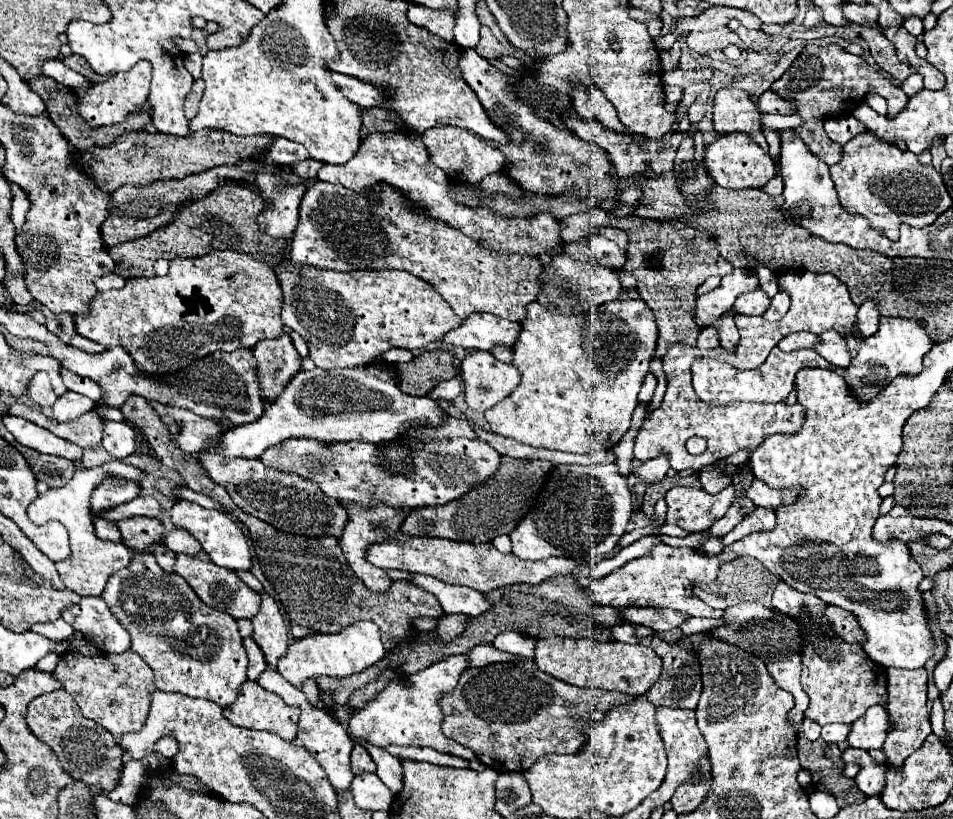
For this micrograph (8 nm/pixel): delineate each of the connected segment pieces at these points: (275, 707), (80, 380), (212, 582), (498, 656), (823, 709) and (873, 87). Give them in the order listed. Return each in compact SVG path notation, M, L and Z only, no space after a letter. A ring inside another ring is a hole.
M246 681L232 705L224 709L224 717L238 727L248 727L248 729L262 729L270 733L278 733L284 741L294 741L296 731L298 731L298 721L300 721L300 707L286 705L280 697L274 693L258 687L254 681Z
M60 367L60 375L62 375L62 381L64 385L70 389L70 391L76 391L76 393L82 393L94 401L100 401L102 399L102 391L98 387L98 383L90 381L88 377L80 377L76 373L70 373L68 369Z
M206 553L176 555L174 571L180 577L184 577L184 581L194 589L194 593L200 597L200 601L206 603L208 607L224 611L224 613L232 615L234 619L252 619L258 613L260 595L254 589L250 589L232 569L214 565L214 561L210 561L210 557Z
M478 645L478 647L472 647L468 653L468 663L470 667L484 667L488 663L500 663L500 661L514 661L518 657L514 655L508 655L508 653L502 653L498 649L494 649L492 645Z
M784 581L776 585L772 595L772 607L796 617L796 619L812 619L800 621L803 645L802 651L802 689L810 697L810 707L806 709L806 717L812 721L826 725L826 723L854 723L856 717L862 717L868 707L880 703L886 705L886 669L866 657L858 645L846 645L835 631L828 627L824 617L824 601L810 593L798 593L796 589L788 587ZM810 629L810 630L807 630Z
M838 45L804 47L804 51L790 65L790 69L778 81L774 81L770 89L774 93L778 93L780 97L784 97L786 101L798 105L796 115L800 115L804 119L804 123L792 131L826 165L838 163L840 155L842 155L842 145L830 141L830 137L826 137L826 131L822 129L822 125L828 117L850 115L852 109L864 99L864 93L876 93L884 97L888 104L888 117L895 117L898 109L902 109L902 105L906 105L908 102L908 96L902 89L892 85L882 73L878 73L874 67L870 67L862 57L846 53Z

